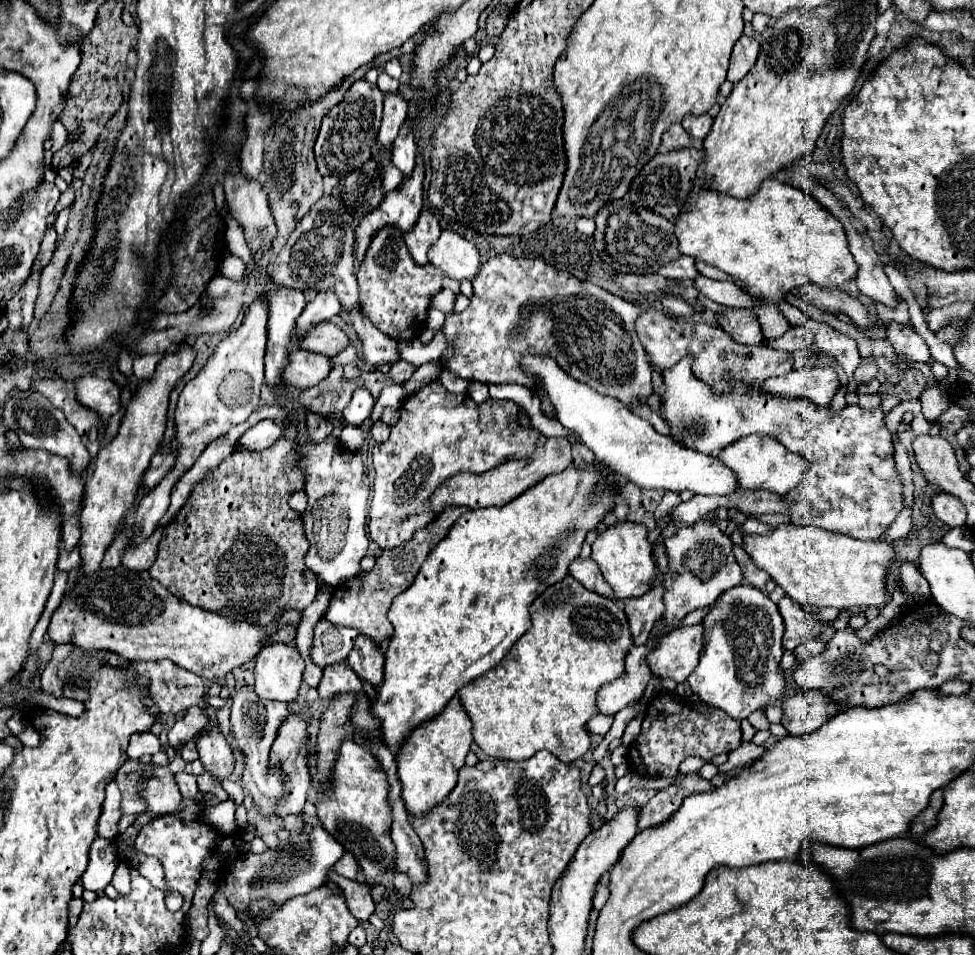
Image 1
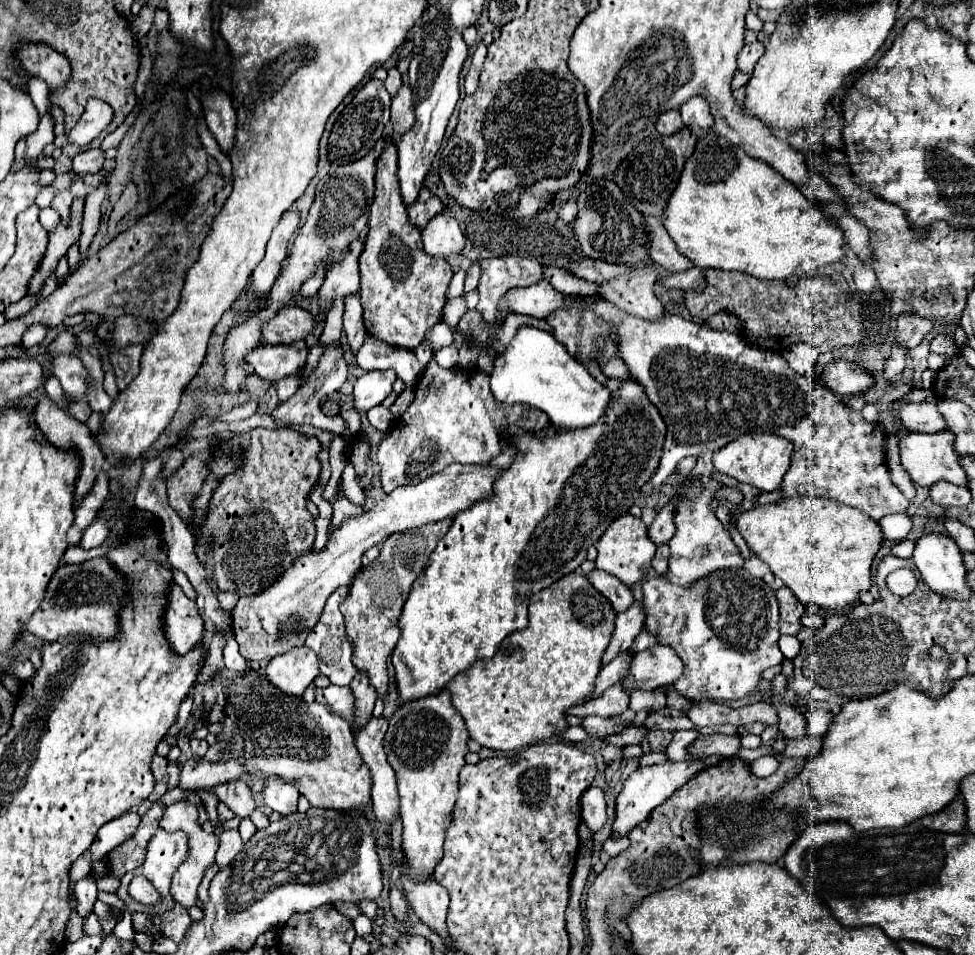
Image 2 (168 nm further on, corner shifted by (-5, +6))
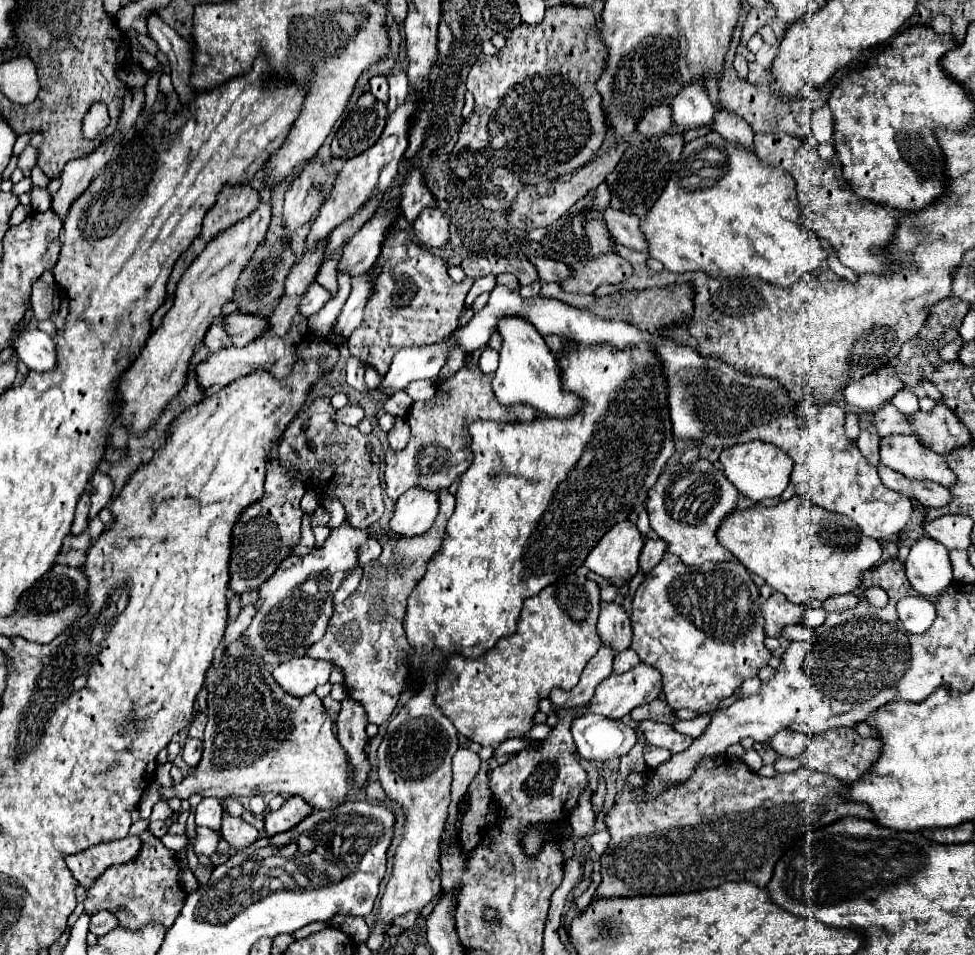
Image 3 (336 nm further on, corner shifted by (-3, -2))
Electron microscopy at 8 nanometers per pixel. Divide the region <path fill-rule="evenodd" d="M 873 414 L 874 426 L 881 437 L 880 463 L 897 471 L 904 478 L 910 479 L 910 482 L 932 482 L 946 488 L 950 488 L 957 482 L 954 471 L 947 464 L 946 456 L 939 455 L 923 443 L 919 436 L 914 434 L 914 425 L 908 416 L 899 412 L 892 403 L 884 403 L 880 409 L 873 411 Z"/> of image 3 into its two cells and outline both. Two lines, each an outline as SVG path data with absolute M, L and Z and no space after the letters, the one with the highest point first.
M884 403L880 409L873 411L873 414L874 426L880 437L893 434L914 435L913 423L892 403Z
M917 434L881 437L880 463L910 479L910 482L932 482L946 488L957 482L946 456L931 450Z

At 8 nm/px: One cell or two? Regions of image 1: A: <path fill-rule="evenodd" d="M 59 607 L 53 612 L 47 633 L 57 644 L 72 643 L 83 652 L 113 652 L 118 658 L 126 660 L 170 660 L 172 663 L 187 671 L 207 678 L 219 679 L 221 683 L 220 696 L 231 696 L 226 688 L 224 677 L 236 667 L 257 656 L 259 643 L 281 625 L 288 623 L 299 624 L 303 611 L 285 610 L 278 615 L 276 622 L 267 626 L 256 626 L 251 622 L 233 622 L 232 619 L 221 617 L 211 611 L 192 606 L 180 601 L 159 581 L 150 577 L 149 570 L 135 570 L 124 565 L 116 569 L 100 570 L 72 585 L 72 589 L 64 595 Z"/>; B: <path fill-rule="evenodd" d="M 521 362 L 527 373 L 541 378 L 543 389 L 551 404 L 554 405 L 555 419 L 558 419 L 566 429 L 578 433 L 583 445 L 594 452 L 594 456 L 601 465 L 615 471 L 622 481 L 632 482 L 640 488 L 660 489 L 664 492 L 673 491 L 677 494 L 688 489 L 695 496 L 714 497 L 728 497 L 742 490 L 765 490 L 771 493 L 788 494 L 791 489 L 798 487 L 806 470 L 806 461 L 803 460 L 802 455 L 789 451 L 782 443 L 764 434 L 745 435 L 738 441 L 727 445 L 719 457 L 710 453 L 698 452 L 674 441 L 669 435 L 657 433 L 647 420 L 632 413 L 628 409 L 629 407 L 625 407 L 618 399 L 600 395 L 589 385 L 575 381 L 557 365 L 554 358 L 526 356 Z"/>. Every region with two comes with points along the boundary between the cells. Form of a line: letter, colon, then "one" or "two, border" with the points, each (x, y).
A: one
B: two, border (719, 457), (719, 460), (737, 477), (737, 482), (743, 489)

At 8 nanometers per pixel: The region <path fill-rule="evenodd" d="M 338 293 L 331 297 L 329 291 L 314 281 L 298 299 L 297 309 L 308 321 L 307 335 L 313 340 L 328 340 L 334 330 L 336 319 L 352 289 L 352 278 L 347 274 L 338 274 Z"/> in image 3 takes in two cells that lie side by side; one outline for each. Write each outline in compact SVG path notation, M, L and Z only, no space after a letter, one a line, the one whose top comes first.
M338 274L338 293L336 297L329 299L327 304L318 313L307 318L307 335L313 340L328 340L331 330L334 330L336 319L340 315L343 304L347 300L352 289L352 278L347 274Z
M314 281L309 285L305 293L303 293L303 296L298 299L296 307L301 316L308 318L318 313L324 304L329 302L329 299L332 299L329 291L326 291L320 283Z

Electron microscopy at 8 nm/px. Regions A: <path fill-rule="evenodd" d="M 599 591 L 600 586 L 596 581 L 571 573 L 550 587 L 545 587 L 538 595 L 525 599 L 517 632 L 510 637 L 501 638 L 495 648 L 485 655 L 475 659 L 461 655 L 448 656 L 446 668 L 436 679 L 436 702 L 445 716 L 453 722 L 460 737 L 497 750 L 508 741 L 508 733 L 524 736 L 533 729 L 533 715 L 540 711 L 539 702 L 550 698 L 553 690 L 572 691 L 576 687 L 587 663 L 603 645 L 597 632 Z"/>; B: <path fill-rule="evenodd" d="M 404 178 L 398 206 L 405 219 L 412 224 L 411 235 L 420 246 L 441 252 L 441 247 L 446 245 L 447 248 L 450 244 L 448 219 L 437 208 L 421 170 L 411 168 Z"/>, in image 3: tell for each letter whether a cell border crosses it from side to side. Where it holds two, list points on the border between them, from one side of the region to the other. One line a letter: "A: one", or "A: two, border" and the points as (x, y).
A: one
B: two, border (436, 208), (425, 209), (411, 223)

